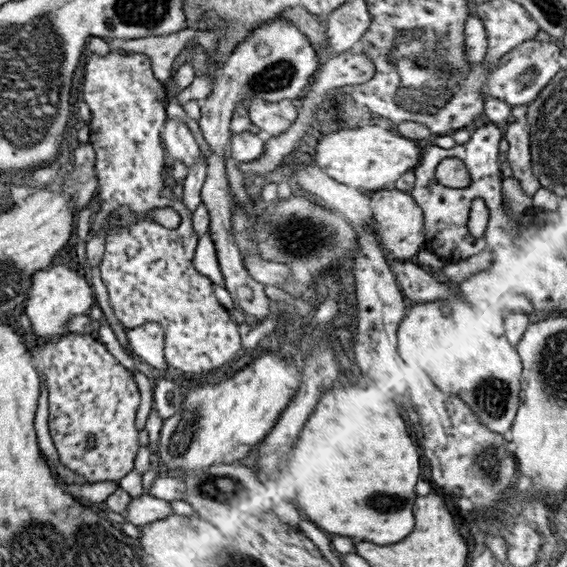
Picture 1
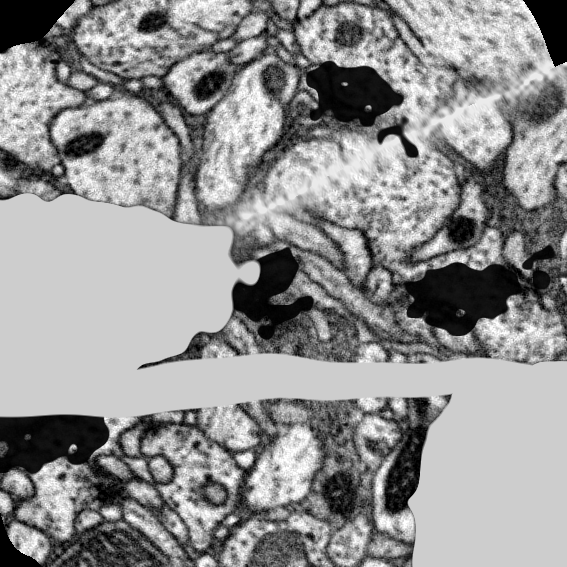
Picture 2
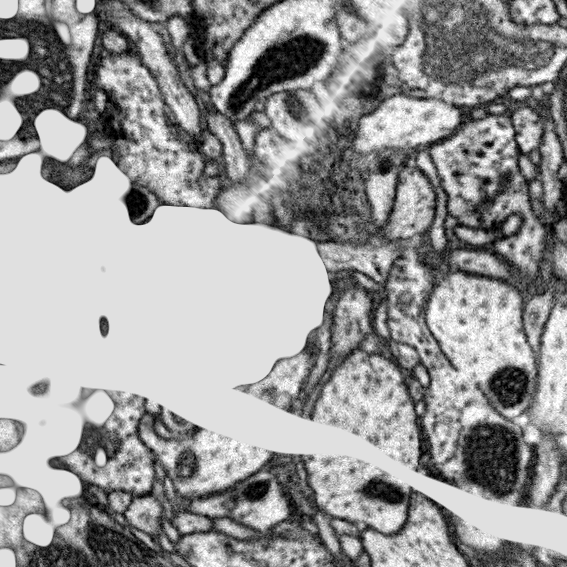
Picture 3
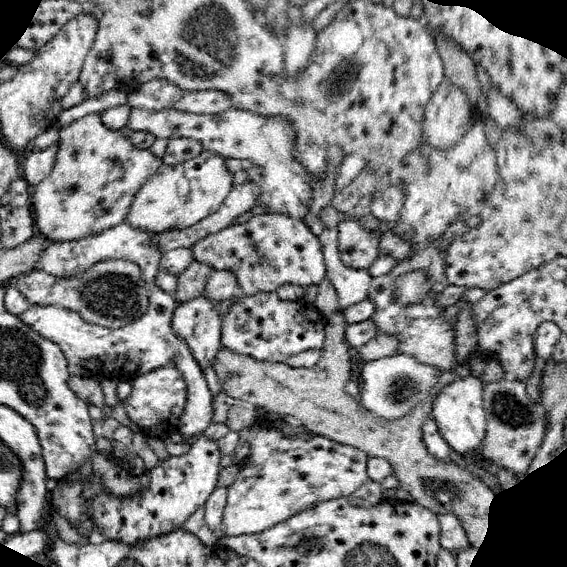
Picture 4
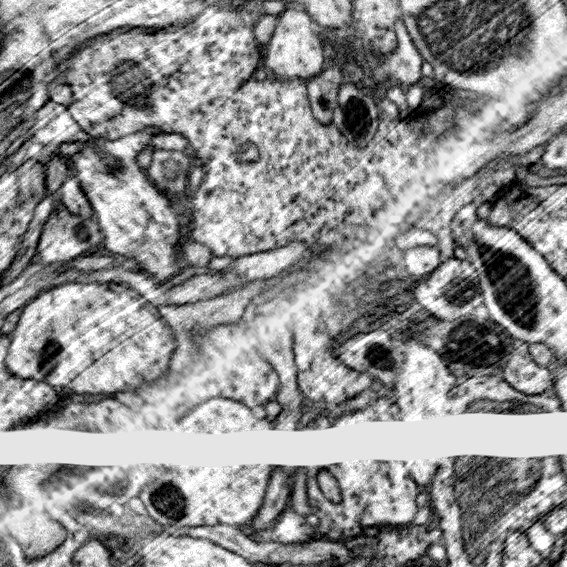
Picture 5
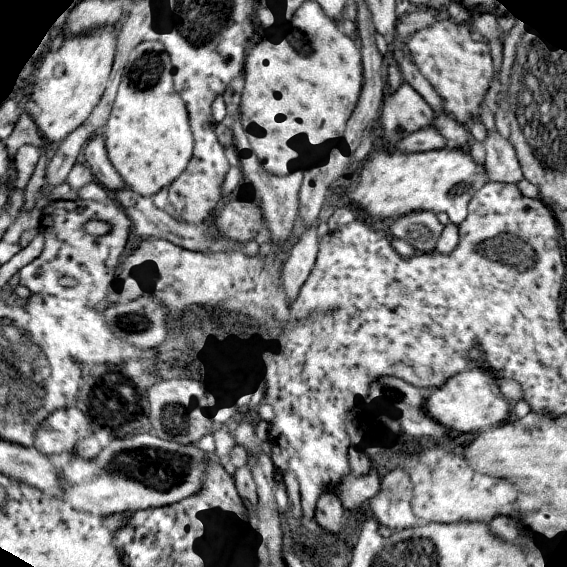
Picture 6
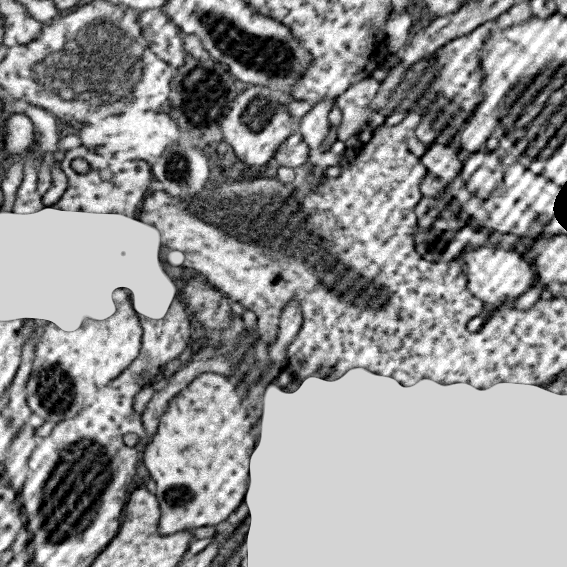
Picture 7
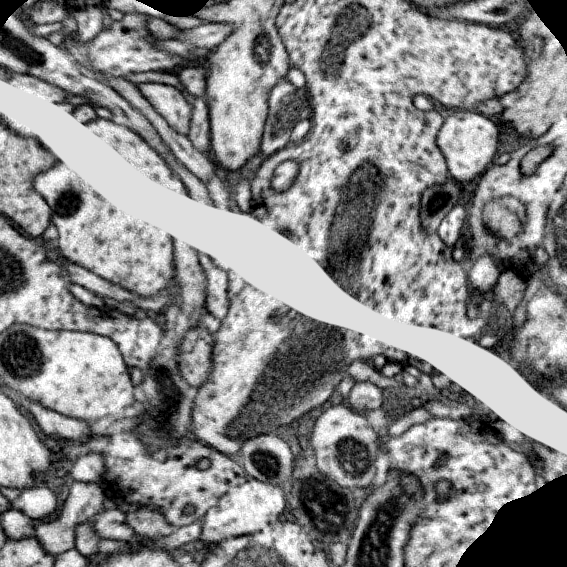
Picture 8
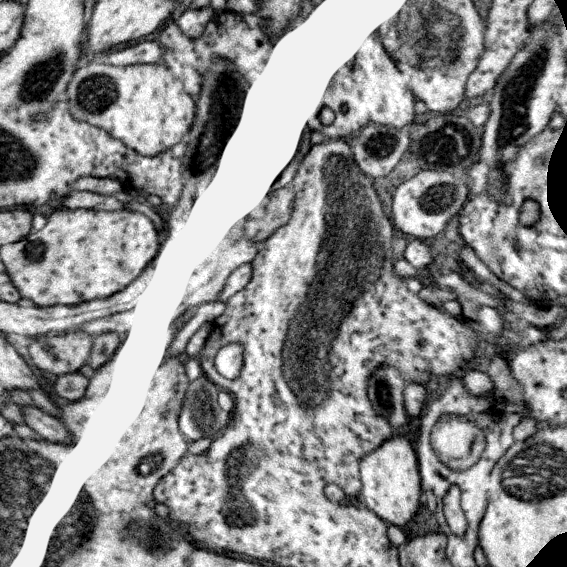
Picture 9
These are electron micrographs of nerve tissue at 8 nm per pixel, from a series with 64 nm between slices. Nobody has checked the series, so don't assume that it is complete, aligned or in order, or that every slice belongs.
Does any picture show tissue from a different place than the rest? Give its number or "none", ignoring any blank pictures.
4

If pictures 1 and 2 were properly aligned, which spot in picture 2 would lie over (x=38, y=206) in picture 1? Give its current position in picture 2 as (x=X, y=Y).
(x=545, y=194)

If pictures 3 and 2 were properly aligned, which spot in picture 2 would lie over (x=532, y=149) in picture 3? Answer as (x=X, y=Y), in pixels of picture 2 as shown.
(x=155, y=511)

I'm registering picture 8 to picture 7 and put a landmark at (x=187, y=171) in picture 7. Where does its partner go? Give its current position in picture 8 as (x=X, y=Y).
(x=269, y=448)

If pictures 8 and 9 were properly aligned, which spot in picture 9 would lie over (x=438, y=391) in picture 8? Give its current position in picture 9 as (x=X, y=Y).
(x=491, y=308)

